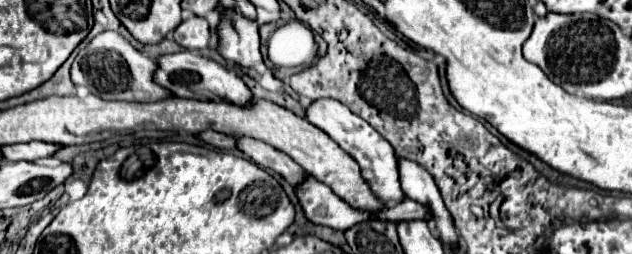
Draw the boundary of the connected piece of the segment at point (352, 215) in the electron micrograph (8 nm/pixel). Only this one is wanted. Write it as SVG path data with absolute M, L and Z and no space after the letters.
M308 175L296 187L296 195L304 209L306 219L316 225L326 225L332 229L346 231L352 225L356 225L356 221L364 221L368 217L368 213L350 209L350 205L342 203L342 199L334 195L332 189L316 181L312 175Z

